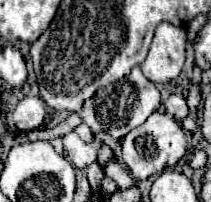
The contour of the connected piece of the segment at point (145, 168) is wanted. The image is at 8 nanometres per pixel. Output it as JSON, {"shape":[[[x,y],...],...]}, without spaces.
{"shape":[[[153,113],[143,125],[129,131],[121,141],[121,161],[135,181],[145,181],[151,175],[159,175],[165,169],[175,167],[185,153],[187,153],[187,139],[181,131],[181,125],[167,113]]]}

